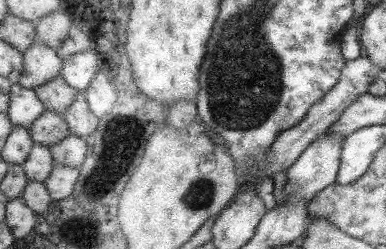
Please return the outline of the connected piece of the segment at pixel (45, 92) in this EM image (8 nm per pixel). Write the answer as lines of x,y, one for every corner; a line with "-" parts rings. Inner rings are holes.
62,76
35,90
43,99
48,111
65,114
78,98
79,91
74,89

